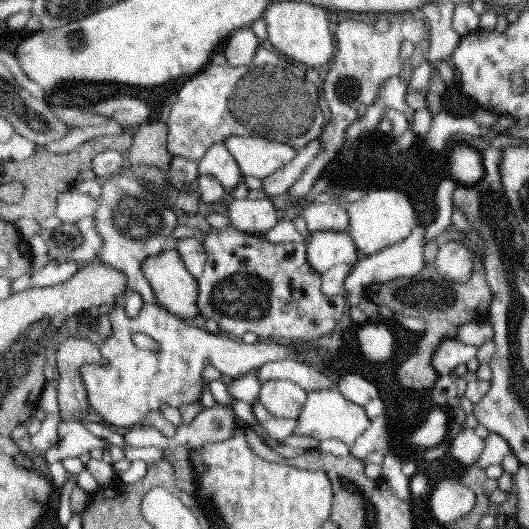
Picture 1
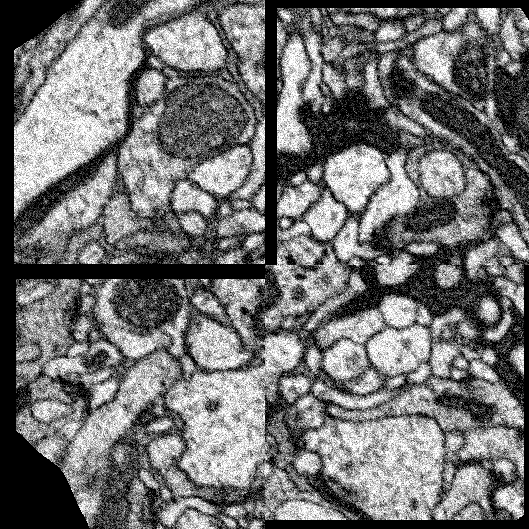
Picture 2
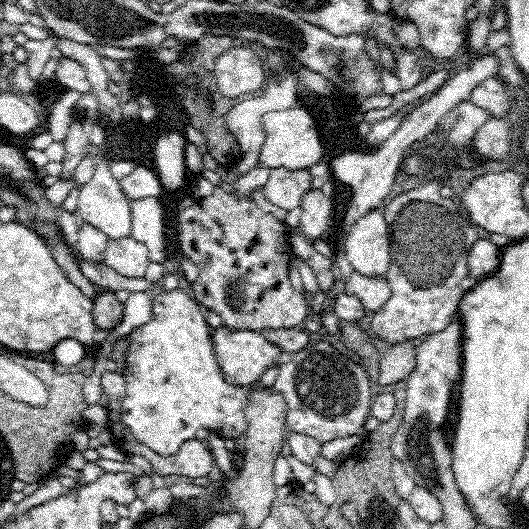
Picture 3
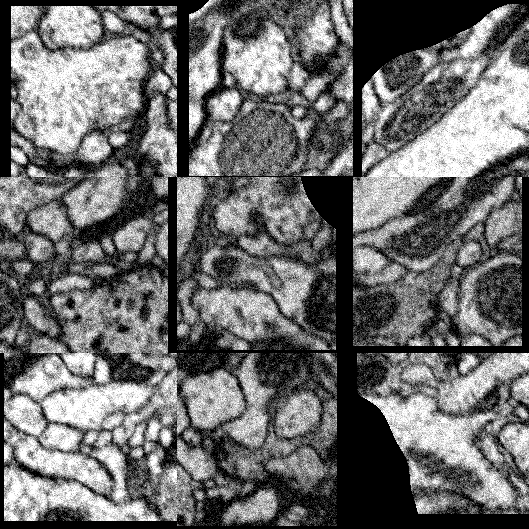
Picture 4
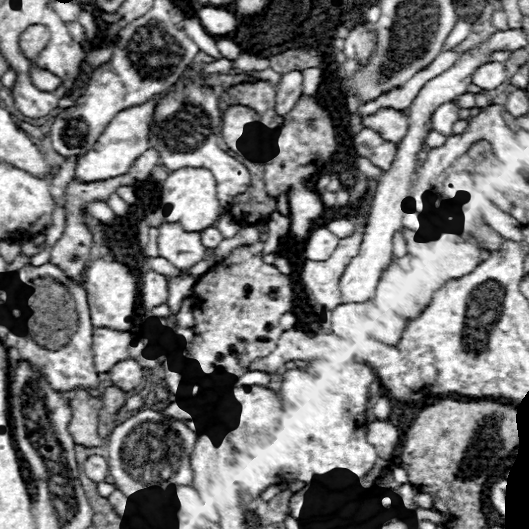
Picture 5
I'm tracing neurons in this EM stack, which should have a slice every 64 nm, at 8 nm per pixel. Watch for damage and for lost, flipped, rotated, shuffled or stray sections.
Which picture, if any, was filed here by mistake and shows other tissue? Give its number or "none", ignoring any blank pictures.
none

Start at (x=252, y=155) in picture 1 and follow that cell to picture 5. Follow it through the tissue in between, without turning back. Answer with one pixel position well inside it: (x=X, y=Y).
(x=112, y=290)

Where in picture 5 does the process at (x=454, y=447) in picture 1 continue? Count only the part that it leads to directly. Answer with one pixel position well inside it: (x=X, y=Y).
(x=394, y=127)

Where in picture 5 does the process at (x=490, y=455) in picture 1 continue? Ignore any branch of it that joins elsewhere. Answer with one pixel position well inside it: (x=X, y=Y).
(x=444, y=118)

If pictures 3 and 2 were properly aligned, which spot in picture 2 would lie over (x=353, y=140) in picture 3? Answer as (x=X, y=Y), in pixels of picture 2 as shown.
(x=321, y=126)

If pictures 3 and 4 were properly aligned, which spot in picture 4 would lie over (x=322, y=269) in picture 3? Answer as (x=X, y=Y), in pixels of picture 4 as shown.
(x=87, y=254)

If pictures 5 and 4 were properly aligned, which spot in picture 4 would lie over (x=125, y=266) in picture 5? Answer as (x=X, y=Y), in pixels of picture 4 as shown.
(x=134, y=197)

